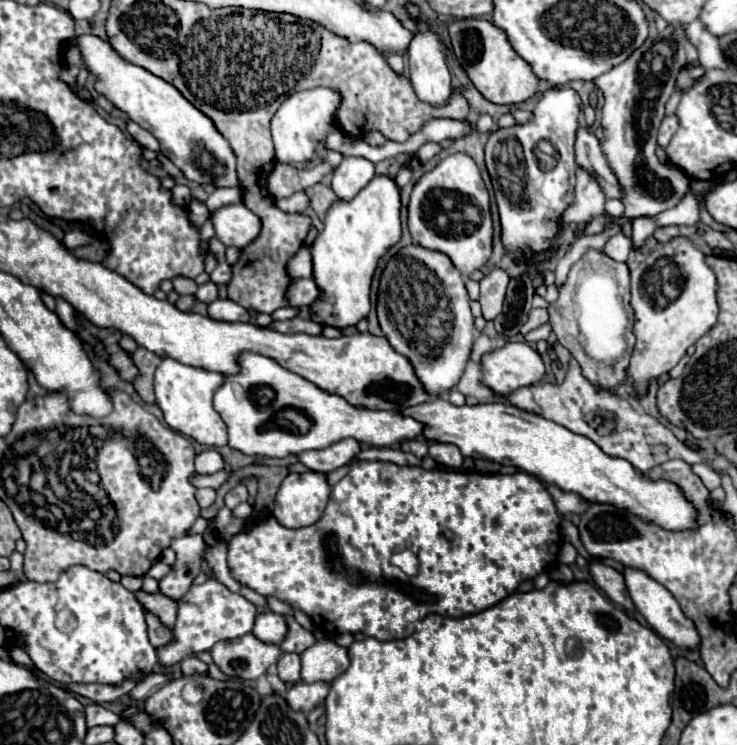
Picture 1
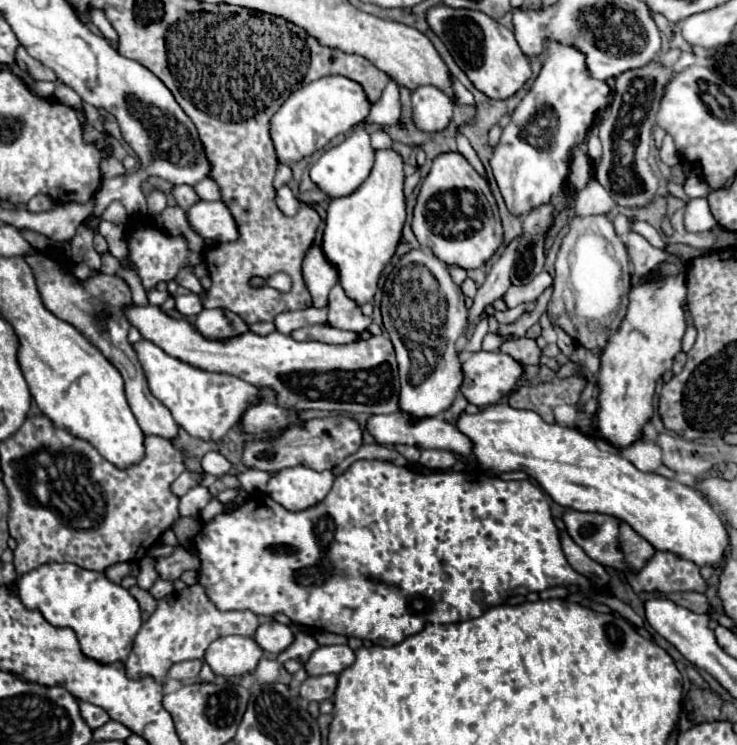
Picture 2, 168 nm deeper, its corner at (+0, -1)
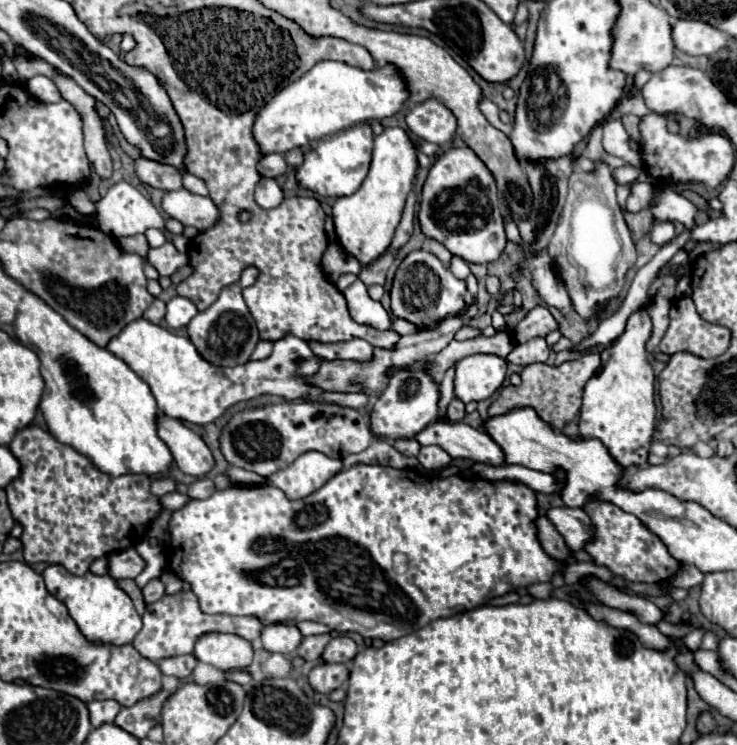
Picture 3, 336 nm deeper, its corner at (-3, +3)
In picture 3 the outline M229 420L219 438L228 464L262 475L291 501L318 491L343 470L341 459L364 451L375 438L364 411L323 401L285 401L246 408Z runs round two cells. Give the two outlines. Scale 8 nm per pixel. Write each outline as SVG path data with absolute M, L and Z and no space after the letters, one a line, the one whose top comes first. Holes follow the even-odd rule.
M306 401L279 402L242 410L221 429L220 448L230 466L270 477L295 462L307 451L318 451L331 459L364 451L374 440L366 413L351 407Z
M307 451L283 470L267 477L267 484L277 487L287 499L295 501L318 491L340 470L343 470L340 459L331 459L318 451Z

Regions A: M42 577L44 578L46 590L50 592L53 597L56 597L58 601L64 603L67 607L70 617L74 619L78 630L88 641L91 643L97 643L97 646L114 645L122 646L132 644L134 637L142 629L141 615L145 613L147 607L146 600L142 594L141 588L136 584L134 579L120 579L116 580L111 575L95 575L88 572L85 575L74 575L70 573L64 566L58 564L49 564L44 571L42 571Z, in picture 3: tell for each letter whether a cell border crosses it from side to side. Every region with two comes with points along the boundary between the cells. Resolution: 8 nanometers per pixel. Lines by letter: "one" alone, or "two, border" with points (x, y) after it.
A: two, border (117, 580), (118, 585), (128, 595), (135, 611), (140, 616)

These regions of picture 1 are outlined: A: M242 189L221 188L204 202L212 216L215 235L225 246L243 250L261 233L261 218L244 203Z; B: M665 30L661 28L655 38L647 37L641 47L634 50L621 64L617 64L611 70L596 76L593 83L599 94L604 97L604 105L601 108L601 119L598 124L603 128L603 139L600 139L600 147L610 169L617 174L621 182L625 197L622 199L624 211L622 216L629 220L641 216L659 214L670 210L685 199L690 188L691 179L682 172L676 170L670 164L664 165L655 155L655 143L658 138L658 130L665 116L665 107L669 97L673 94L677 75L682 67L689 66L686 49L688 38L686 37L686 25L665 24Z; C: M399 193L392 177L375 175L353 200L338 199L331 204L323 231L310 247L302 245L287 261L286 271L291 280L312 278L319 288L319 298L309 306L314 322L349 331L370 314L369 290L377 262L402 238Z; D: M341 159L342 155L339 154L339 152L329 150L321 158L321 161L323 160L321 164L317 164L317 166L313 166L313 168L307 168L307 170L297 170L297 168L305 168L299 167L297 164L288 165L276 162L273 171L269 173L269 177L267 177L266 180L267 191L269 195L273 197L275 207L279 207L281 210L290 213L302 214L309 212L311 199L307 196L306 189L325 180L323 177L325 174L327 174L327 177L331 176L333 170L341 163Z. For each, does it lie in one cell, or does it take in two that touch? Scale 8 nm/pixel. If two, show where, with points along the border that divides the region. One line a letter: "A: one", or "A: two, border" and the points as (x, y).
A: two, border (241, 203), (223, 205), (212, 215)
B: one
C: two, border (310, 247), (311, 262), (312, 277)
D: two, border (305, 191), (295, 191), (287, 197), (274, 199)

